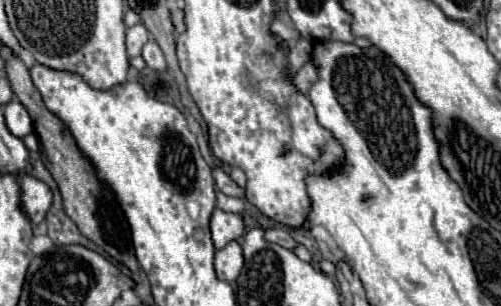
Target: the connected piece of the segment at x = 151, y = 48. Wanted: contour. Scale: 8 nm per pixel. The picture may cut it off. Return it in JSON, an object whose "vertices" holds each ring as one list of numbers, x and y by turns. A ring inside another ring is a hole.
{"vertices":[[149,41,145,47,143,47,143,59,147,63,149,69,155,69,155,71,165,71,165,59,163,59,163,53,159,49,159,45,155,41]]}

